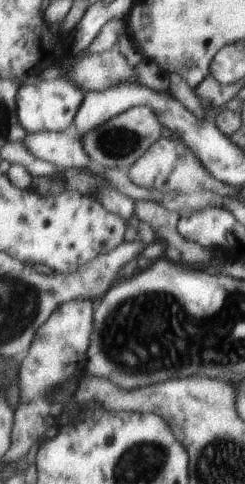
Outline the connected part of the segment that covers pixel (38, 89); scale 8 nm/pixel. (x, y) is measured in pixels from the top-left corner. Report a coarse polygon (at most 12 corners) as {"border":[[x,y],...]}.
{"border":[[64,75],[22,85],[31,133],[73,131],[87,92]]}

